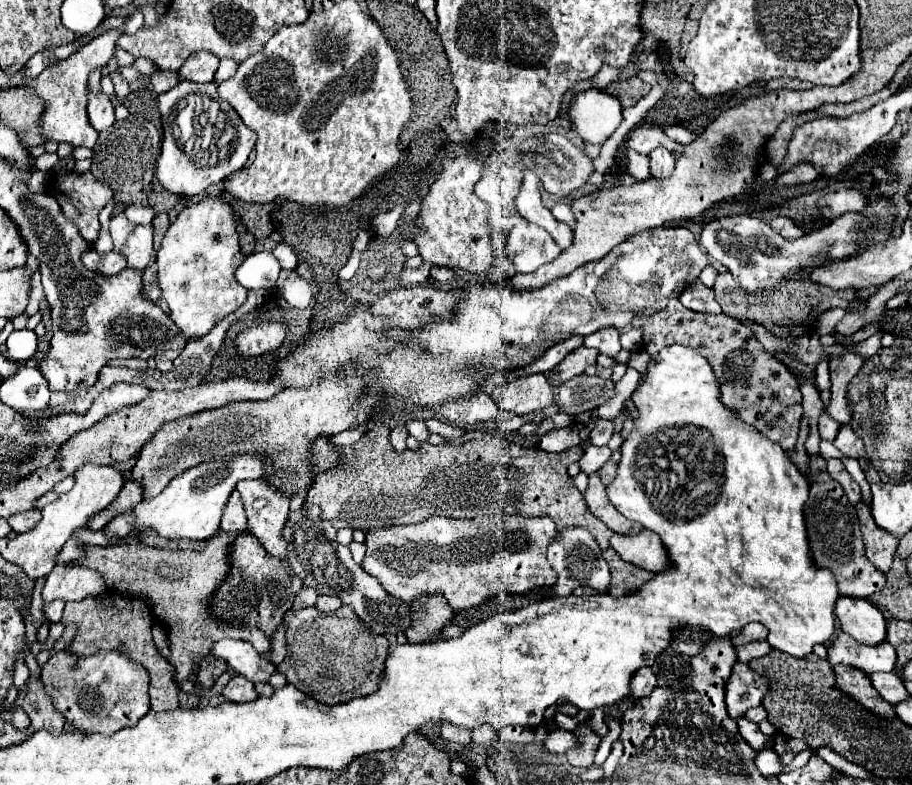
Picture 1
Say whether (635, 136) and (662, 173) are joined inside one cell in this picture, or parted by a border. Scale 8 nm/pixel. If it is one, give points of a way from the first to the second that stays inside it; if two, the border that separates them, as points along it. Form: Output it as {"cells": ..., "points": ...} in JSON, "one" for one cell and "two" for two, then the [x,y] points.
{"cells":"two","points":[[648,156],[655,148],[658,148],[659,146],[664,146],[667,150],[671,151],[671,154],[674,154],[675,156]]}

